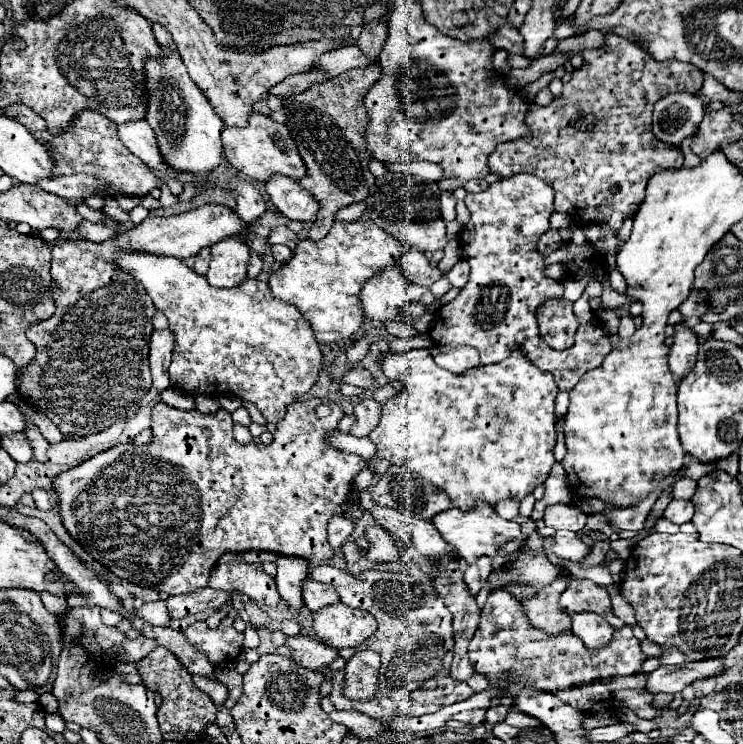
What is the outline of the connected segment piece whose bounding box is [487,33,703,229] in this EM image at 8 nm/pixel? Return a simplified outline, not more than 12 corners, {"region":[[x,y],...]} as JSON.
{"region":[[607,33],[499,177],[533,173],[555,211],[619,229],[647,179],[683,165],[655,101],[703,71]]}

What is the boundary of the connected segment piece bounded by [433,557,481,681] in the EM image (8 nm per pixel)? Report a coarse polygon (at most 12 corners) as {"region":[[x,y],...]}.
{"region":[[457,557],[433,563],[433,585],[453,615],[451,675],[469,679],[467,645],[479,625]]}

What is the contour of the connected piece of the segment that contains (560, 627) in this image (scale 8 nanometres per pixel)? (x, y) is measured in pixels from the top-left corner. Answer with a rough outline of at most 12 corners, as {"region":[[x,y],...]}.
{"region":[[559,567],[555,581],[533,591],[507,583],[511,595],[523,595],[527,619],[547,633],[571,627],[557,597],[567,589],[571,573]]}

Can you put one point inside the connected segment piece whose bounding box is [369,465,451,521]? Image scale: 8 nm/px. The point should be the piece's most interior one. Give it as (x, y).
(399, 488)

